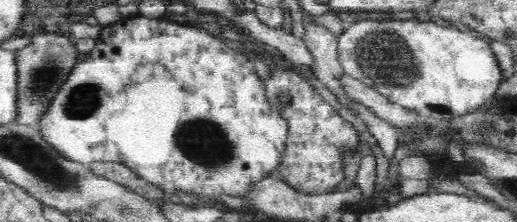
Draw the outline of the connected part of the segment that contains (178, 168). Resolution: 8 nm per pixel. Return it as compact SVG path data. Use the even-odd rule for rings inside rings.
M140 16L122 18L114 24L101 27L94 48L87 53L78 53L68 76L51 96L36 126L40 132L40 139L52 147L61 158L81 165L94 165L106 161L122 163L128 165L141 178L160 186L164 192L174 195L177 190L204 196L219 196L220 194L235 196L240 192L248 192L254 182L272 175L280 154L284 152L284 142L288 136L288 129L286 129L284 119L280 118L279 110L265 101L264 89L253 67L253 60L247 59L243 53L229 48L224 41L200 28L172 24L172 21L162 17Z

